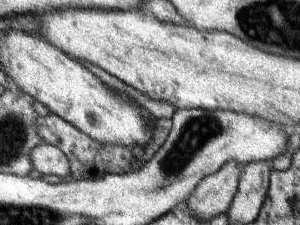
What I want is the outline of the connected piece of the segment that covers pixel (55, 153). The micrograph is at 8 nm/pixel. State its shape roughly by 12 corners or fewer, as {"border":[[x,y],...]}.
{"border":[[47,142],[30,151],[33,167],[43,176],[70,175],[70,161]]}

